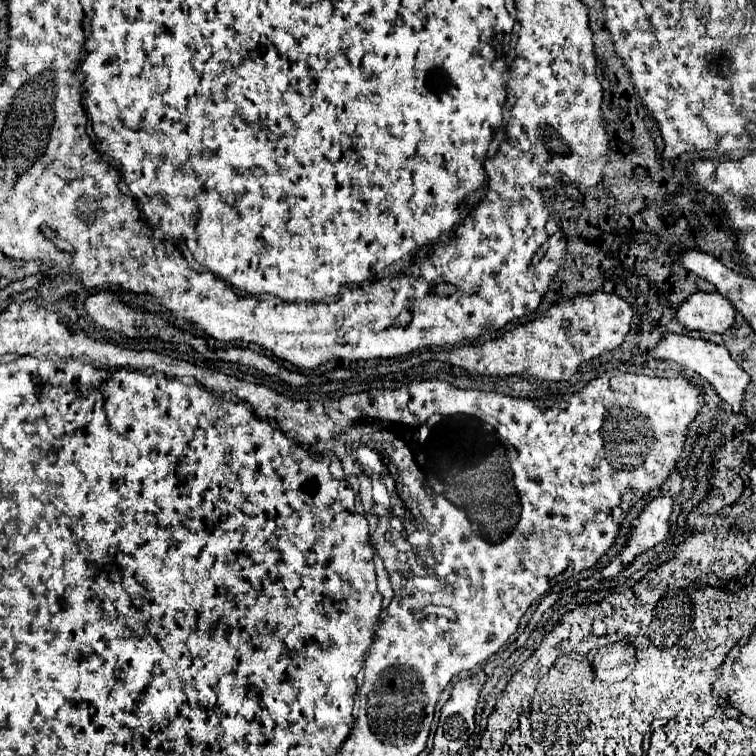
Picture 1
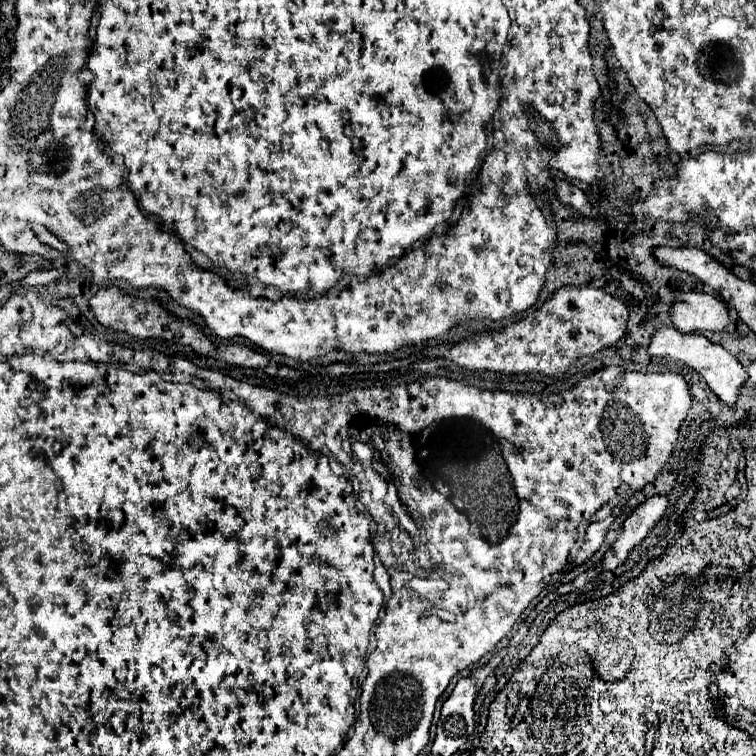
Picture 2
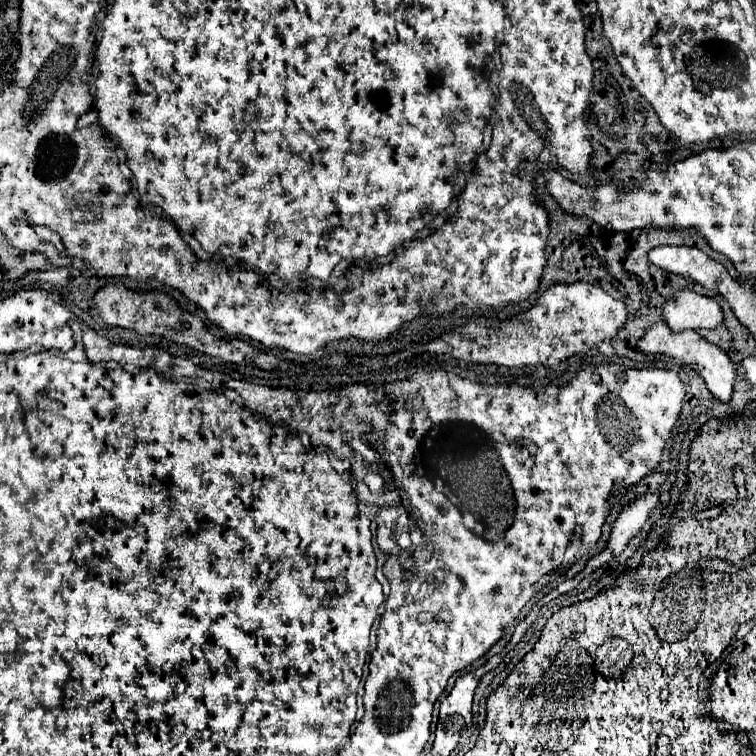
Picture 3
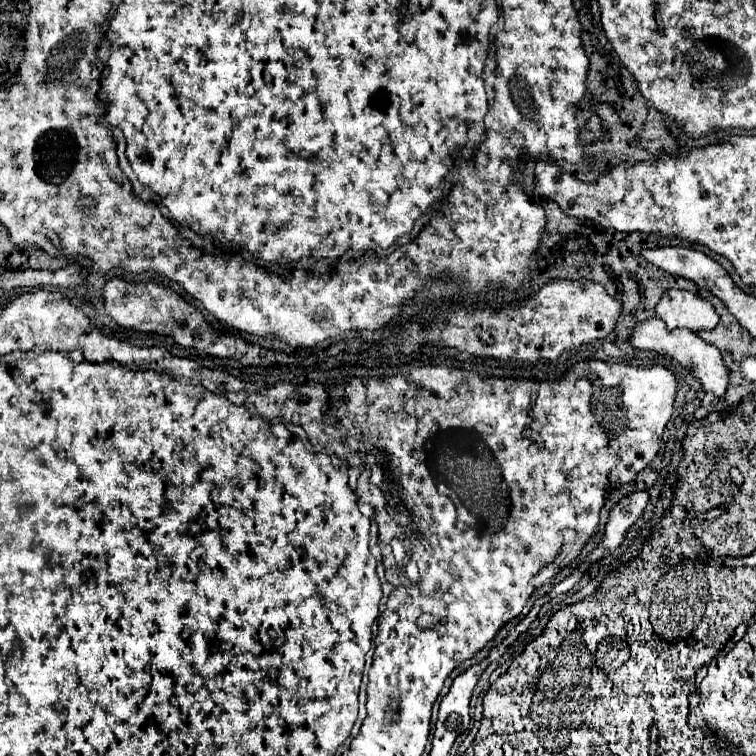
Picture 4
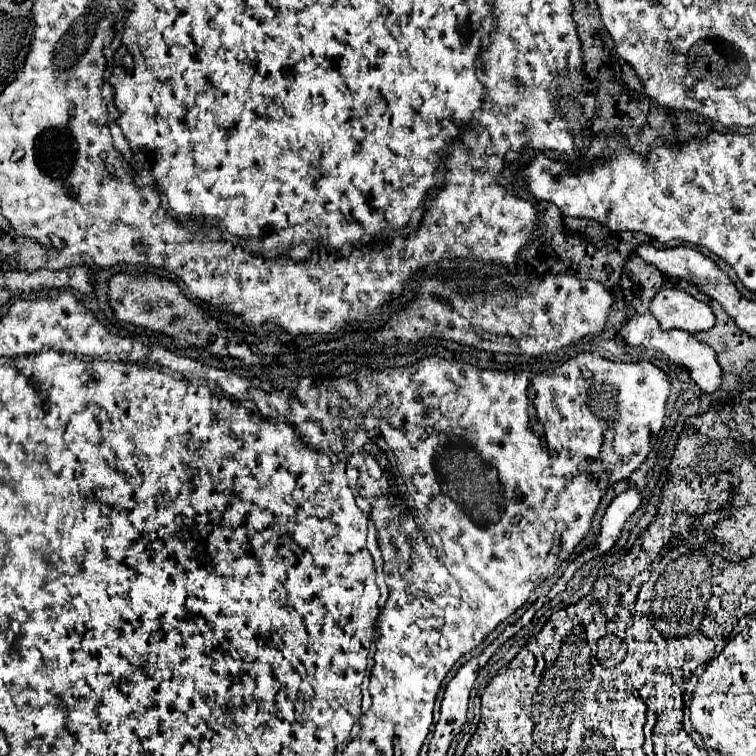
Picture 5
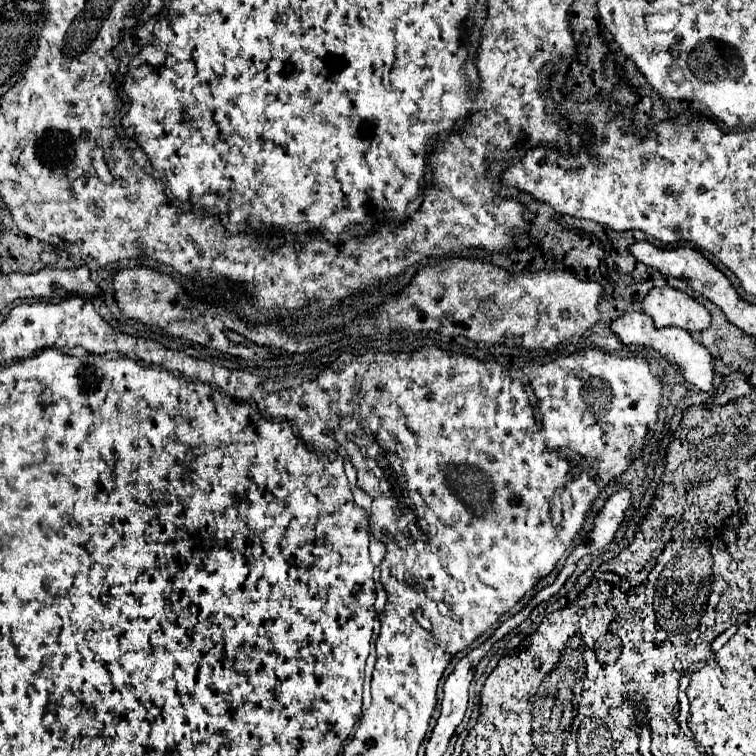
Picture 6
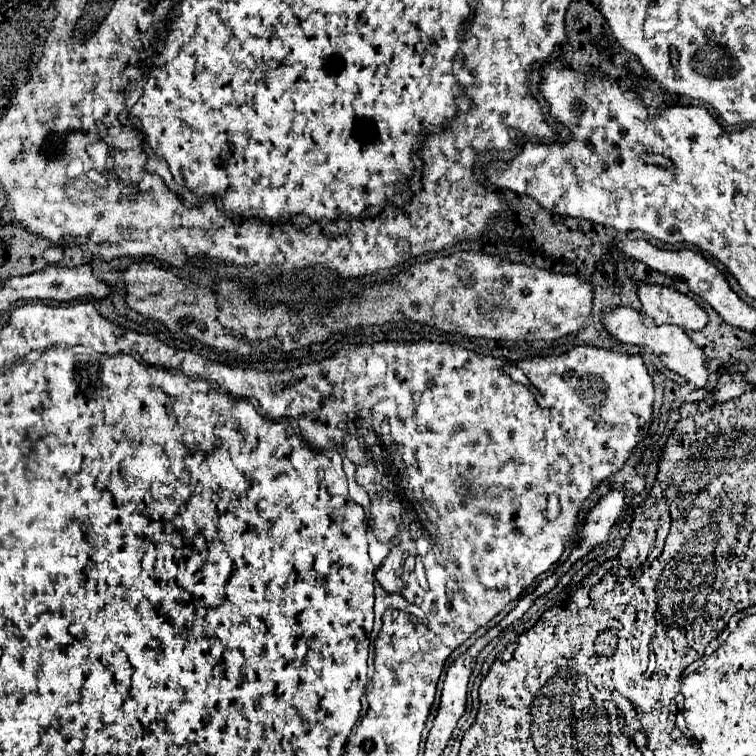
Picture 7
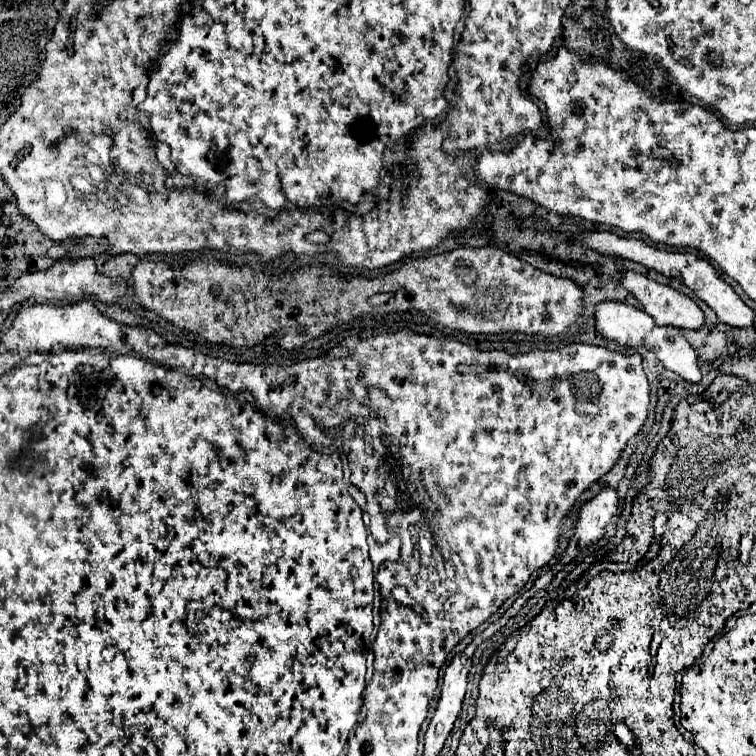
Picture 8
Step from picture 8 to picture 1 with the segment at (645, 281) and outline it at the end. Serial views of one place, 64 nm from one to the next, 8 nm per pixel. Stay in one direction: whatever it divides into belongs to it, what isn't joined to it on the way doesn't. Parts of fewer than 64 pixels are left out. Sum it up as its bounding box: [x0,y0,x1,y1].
[676,292,734,334]

